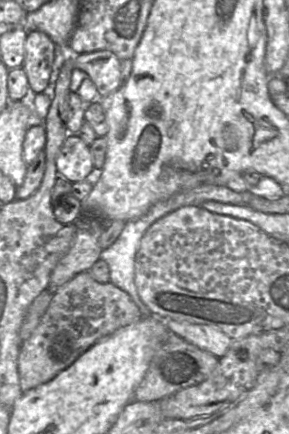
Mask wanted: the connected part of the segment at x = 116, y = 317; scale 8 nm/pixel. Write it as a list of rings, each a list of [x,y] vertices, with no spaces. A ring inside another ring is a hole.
[[[88,271],[77,274],[53,292],[49,307],[38,326],[31,336],[22,342],[18,357],[18,373],[23,393],[52,380],[58,373],[73,364],[97,341],[111,335],[121,327],[141,320],[143,317],[129,294],[113,283],[100,283]]]

